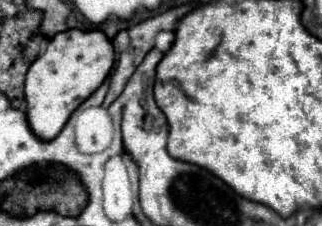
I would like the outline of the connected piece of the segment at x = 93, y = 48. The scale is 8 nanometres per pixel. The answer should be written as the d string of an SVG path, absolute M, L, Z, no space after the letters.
M67 30L49 40L47 50L29 66L25 80L27 120L41 140L53 140L75 108L87 100L109 76L115 62L113 42L101 30Z

